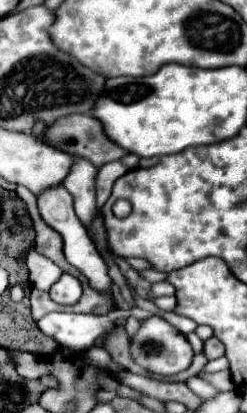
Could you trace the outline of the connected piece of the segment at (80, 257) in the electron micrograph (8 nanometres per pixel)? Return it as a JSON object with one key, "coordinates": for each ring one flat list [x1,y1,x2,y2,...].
{"coordinates":[[49,186,49,188,43,190,41,194,37,194,37,206,39,206,41,218,43,218,53,230,57,230,57,232,63,236,67,262,69,262,71,266,75,266,81,274,85,274,87,280,89,280,89,284,91,284,95,290,109,290,109,292,111,292,111,278,109,278,109,274,107,274,107,266,105,266,103,258,99,256,99,252,95,250,93,242,89,240,85,226,83,226,81,220,77,218,75,210,73,210,73,198,71,198,71,194,69,194,63,186]]}

